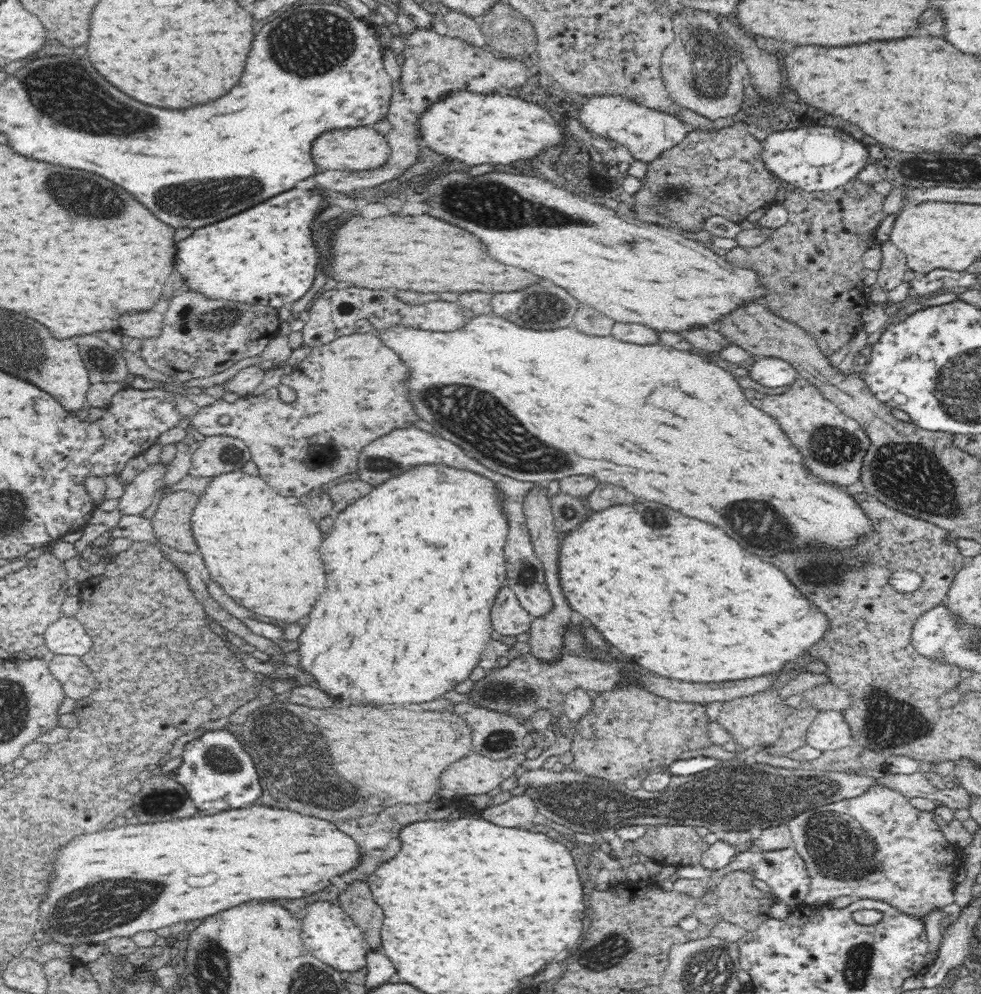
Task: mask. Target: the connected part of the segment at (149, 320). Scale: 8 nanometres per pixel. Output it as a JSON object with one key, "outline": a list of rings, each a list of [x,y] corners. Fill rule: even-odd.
{"outline":[[[148,310],[148,312],[134,312],[134,314],[122,314],[118,318],[117,331],[132,338],[157,337],[162,332],[163,316],[160,312]]]}

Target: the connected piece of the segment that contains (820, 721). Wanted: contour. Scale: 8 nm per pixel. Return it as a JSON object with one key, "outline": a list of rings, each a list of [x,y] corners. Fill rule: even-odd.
{"outline":[[[840,711],[819,712],[808,726],[806,743],[821,752],[835,751],[854,744],[852,731]]]}

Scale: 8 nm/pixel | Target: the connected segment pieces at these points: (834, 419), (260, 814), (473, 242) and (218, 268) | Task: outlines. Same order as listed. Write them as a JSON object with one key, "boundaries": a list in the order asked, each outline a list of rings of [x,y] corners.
{"boundaries":[[[[801,375],[783,394],[765,394],[744,390],[746,398],[766,414],[770,414],[784,434],[794,442],[804,456],[804,466],[824,482],[850,486],[858,482],[870,439],[858,421],[846,416],[832,401],[827,400],[816,386]]],[[[252,806],[248,810],[230,810],[220,812],[214,816],[196,816],[196,818],[184,818],[184,820],[172,820],[172,822],[158,822],[158,824],[138,824],[138,826],[122,826],[106,830],[104,834],[84,834],[74,840],[70,840],[66,846],[57,850],[54,857],[54,876],[50,878],[50,892],[46,900],[42,901],[39,908],[39,928],[46,934],[46,940],[52,940],[66,945],[83,945],[88,943],[104,944],[110,938],[126,936],[130,938],[138,932],[158,930],[162,926],[170,926],[184,920],[200,920],[208,918],[212,914],[218,914],[222,910],[234,908],[248,900],[268,900],[268,898],[302,898],[310,896],[314,892],[324,890],[324,880],[332,876],[340,876],[354,868],[358,864],[358,848],[356,842],[334,828],[326,820],[302,816],[298,812],[290,810],[278,810],[278,808],[266,808],[266,806]]],[[[426,214],[412,216],[412,218],[410,216],[382,216],[382,218],[372,218],[372,220],[364,216],[354,216],[342,222],[336,230],[332,230],[328,238],[328,246],[330,246],[328,268],[334,280],[338,280],[338,283],[350,282],[353,287],[362,289],[387,291],[388,288],[398,288],[398,290],[416,290],[416,292],[470,292],[470,290],[512,292],[512,290],[520,290],[530,284],[542,282],[538,276],[526,270],[492,260],[490,256],[486,256],[480,242],[472,234]]],[[[292,188],[288,192],[282,192],[246,212],[240,212],[238,216],[232,216],[232,218],[226,218],[226,220],[220,220],[218,224],[210,224],[206,228],[198,228],[192,236],[188,236],[186,240],[178,242],[176,244],[176,270],[180,272],[180,276],[184,278],[186,282],[186,288],[188,290],[196,290],[200,294],[204,294],[206,298],[213,298],[214,300],[232,300],[238,303],[254,304],[258,303],[264,306],[272,306],[279,309],[281,306],[292,304],[296,302],[300,297],[304,296],[307,291],[313,285],[314,274],[316,274],[316,264],[318,264],[318,254],[316,254],[316,246],[312,242],[312,230],[310,230],[310,222],[314,220],[314,214],[318,210],[322,210],[324,206],[324,200],[320,196],[321,192],[318,192],[320,188],[314,190],[298,190],[298,188]]]]}

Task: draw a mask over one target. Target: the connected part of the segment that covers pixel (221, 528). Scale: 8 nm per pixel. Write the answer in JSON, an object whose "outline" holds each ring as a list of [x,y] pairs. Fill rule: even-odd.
{"outline":[[[242,470],[225,472],[212,477],[210,484],[199,497],[191,512],[191,529],[196,544],[204,552],[204,562],[210,568],[210,576],[218,582],[226,594],[238,604],[250,608],[256,615],[264,614],[271,622],[290,623],[302,620],[310,614],[314,602],[324,592],[326,572],[320,560],[322,532],[306,516],[301,498],[276,494],[260,475],[251,475]]]}

